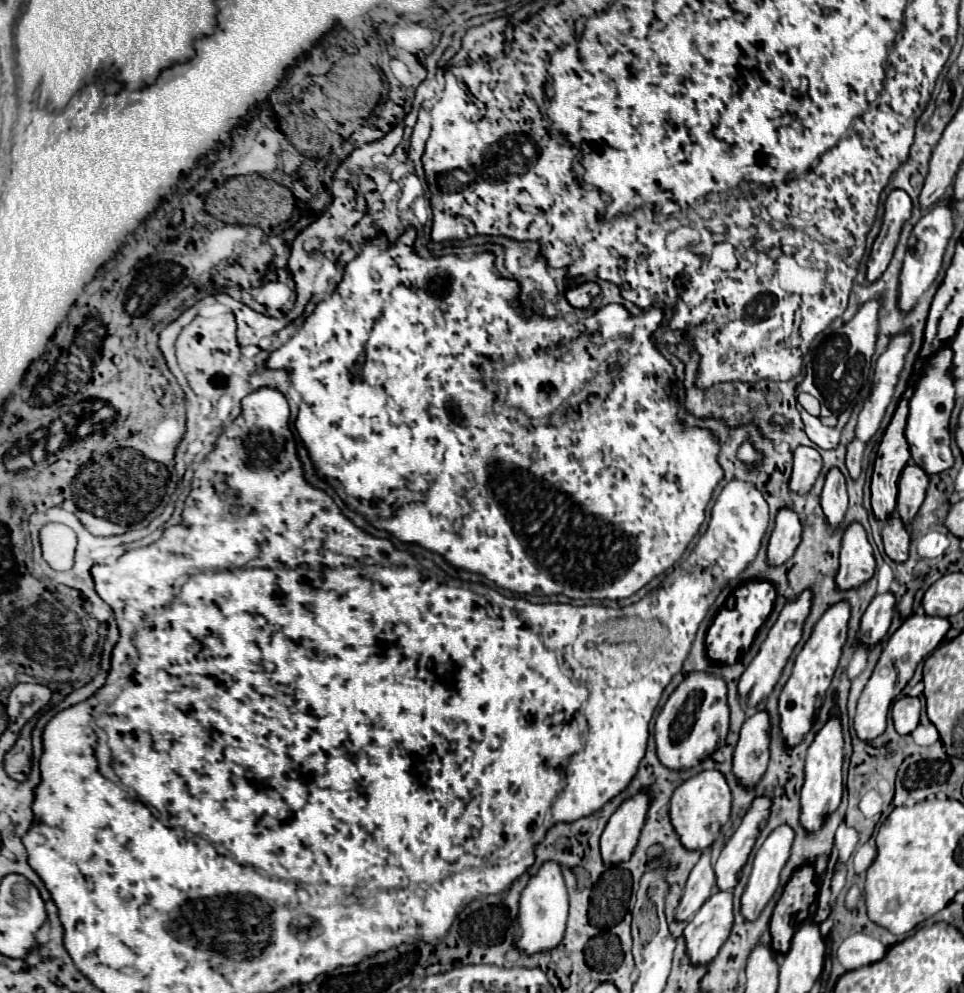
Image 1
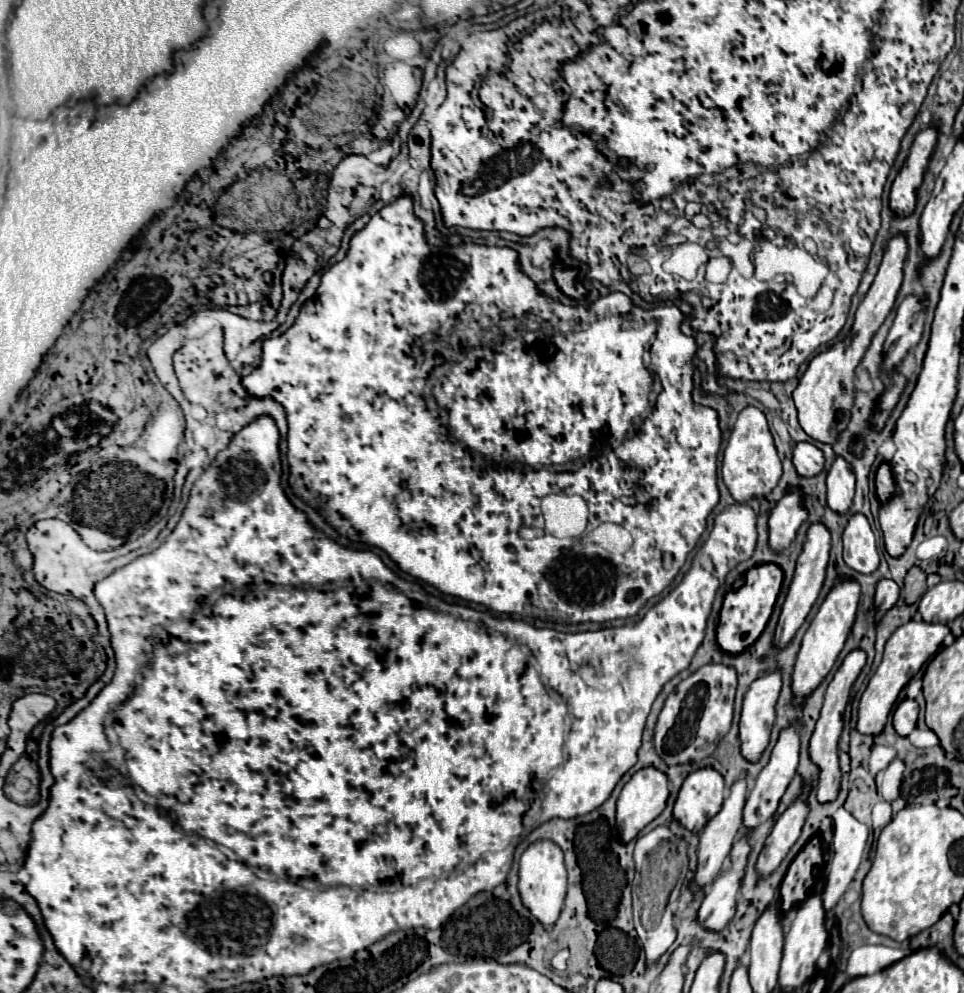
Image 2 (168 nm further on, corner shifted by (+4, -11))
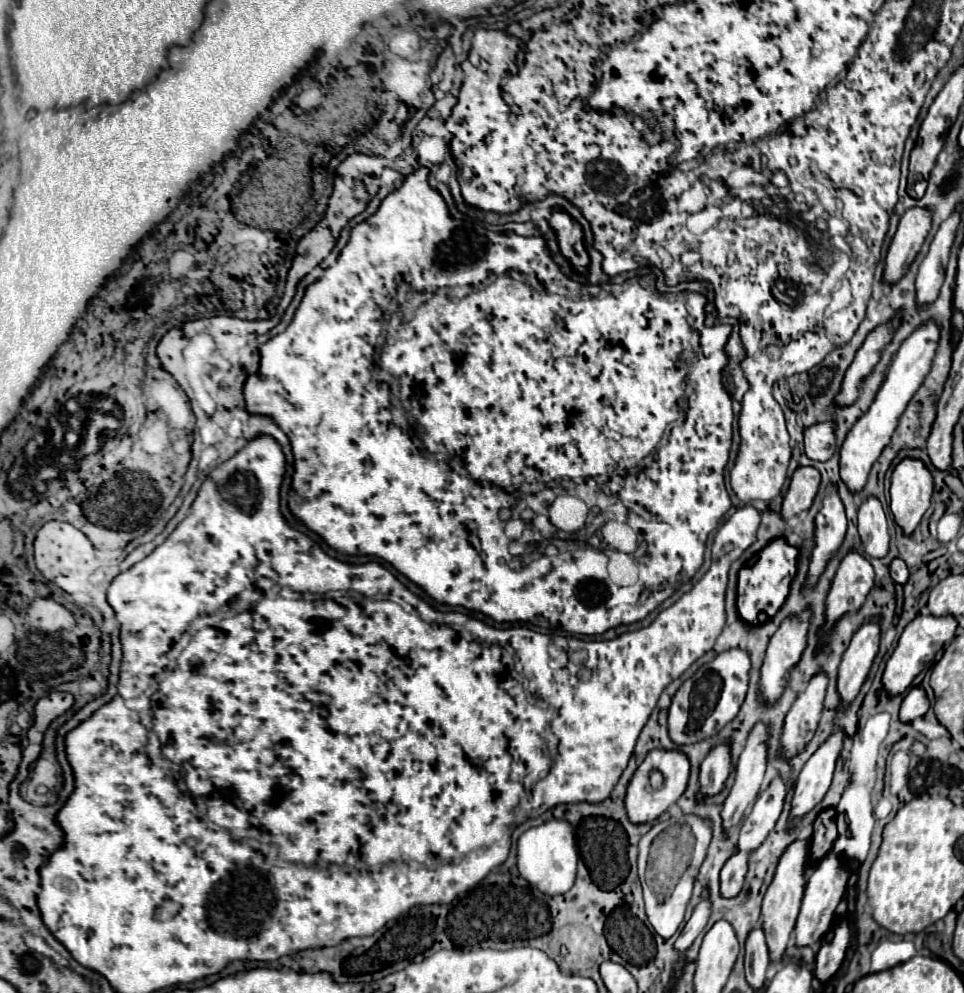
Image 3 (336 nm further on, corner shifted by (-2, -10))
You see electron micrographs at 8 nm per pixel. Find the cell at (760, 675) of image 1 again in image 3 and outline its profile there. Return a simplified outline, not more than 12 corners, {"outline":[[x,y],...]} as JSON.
{"outline":[[833,487],[815,517],[805,589],[815,587],[847,531]]}

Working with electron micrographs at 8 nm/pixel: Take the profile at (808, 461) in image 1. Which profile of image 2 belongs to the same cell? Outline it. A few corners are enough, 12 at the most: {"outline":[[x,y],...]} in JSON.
{"outline":[[799,442],[793,464],[801,476],[823,470],[823,452],[811,442]]}

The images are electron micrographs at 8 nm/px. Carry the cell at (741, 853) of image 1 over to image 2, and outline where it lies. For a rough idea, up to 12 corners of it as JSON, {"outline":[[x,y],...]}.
{"outline":[[799,722],[781,730],[747,798],[743,824],[759,828],[799,762]]}

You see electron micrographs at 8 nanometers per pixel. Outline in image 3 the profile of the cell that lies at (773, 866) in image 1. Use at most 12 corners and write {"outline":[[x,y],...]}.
{"outline":[[835,733],[805,763],[795,783],[791,821],[825,797],[843,733]]}

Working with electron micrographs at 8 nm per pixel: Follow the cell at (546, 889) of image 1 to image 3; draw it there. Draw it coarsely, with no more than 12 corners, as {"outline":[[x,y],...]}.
{"outline":[[567,821],[519,837],[521,877],[545,895],[575,881],[577,847]]}

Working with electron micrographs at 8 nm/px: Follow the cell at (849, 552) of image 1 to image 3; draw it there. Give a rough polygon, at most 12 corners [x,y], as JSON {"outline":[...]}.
{"outline":[[869,497],[857,515],[863,553],[881,559],[889,551],[887,517]]}

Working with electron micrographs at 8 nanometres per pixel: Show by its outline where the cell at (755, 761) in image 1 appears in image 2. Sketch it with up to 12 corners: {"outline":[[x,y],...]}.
{"outline":[[781,672],[759,676],[745,694],[739,738],[747,760],[769,744]]}

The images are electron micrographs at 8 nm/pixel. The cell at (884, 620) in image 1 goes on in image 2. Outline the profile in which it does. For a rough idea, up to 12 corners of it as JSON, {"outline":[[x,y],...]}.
{"outline":[[891,578],[879,580],[875,606],[889,610],[899,598]]}

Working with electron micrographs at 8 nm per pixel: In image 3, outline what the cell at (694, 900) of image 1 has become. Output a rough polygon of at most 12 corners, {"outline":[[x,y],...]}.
{"outline":[[757,723],[721,807],[723,829],[739,825],[761,791],[769,727]]}

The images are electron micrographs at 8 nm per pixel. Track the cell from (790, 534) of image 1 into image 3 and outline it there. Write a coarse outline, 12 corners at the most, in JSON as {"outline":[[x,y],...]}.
{"outline":[[815,467],[793,473],[781,517],[809,511],[819,487]]}

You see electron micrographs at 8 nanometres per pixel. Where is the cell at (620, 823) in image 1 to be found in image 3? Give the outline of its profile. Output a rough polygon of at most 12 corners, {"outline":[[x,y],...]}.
{"outline":[[651,751],[633,773],[625,807],[641,825],[683,795],[689,759]]}

